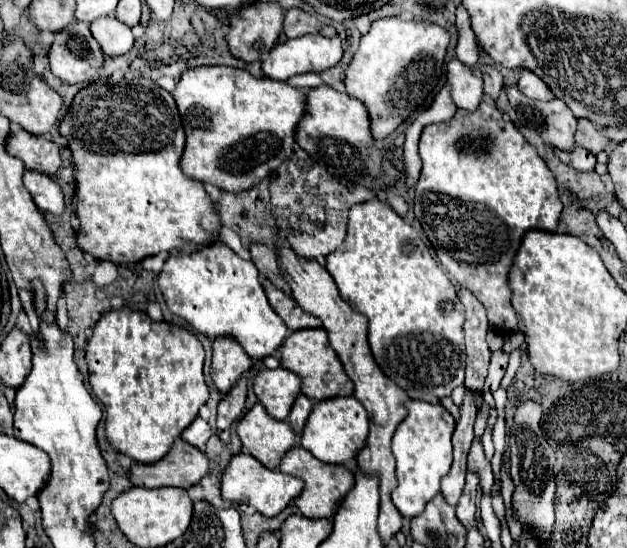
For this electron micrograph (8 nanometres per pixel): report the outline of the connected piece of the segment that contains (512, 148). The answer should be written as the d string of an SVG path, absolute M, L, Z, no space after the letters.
M480 103L476 111L458 109L450 121L428 125L420 135L420 157L422 175L416 183L414 213L422 223L426 237L434 245L440 263L458 285L468 289L484 305L488 321L502 333L510 333L518 327L518 317L510 303L512 291L508 287L508 269L526 231L556 231L562 201L558 197L554 175L514 123L504 119L496 105L488 103Z

